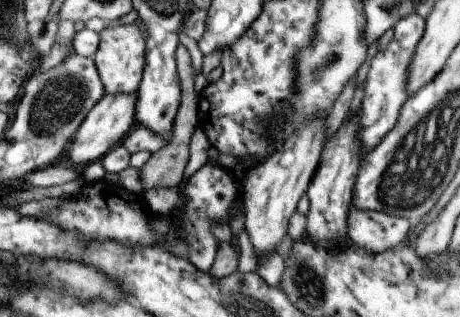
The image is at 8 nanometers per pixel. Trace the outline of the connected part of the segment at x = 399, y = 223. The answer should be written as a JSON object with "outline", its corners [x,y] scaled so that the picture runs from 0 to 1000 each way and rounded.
{"outline":[[[772,647],[759,675],[759,748],[765,770],[793,782],[807,801],[878,776],[898,700],[878,685],[841,675],[839,666],[776,662]]]}

